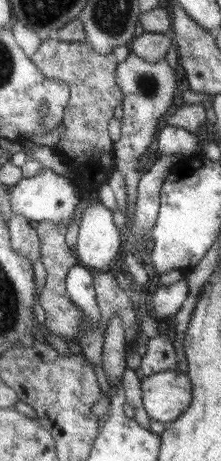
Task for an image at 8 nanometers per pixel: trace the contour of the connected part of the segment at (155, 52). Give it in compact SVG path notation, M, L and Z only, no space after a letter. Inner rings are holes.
M168 28L166 32L144 32L140 36L134 36L130 42L130 48L134 54L148 62L164 60L166 50L174 44L174 32Z

